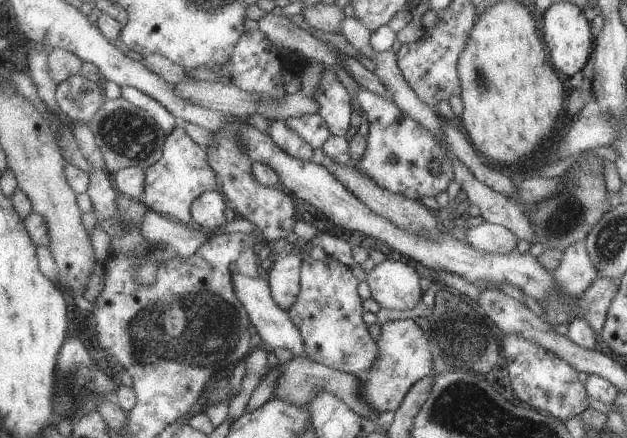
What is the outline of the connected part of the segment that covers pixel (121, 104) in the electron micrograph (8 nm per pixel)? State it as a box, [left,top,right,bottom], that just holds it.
[89,97,168,175]

